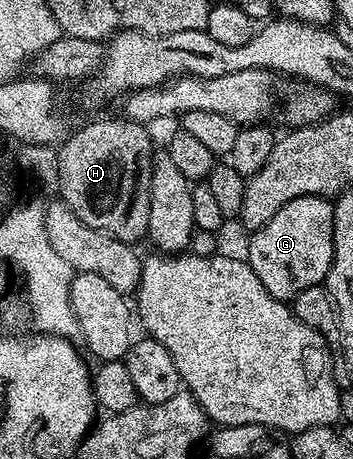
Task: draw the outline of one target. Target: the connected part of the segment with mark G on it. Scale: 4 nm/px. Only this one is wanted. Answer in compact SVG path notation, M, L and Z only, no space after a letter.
M324 196L292 198L264 227L250 236L247 261L272 298L293 301L296 294L319 287L334 261L334 205Z

